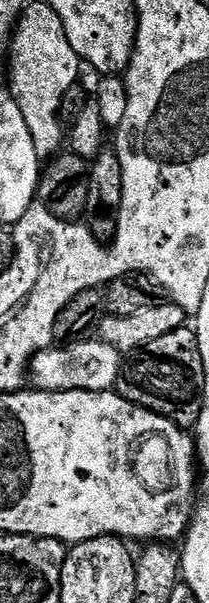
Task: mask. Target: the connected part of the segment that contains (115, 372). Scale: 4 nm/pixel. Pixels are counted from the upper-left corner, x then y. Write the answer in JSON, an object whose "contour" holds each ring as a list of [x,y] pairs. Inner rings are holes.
{"contour":[[[81,338],[69,342],[66,348],[50,346],[44,352],[37,353],[31,361],[31,384],[34,389],[43,392],[108,392],[118,387],[123,376],[123,353],[118,348],[106,344],[100,338]]]}

